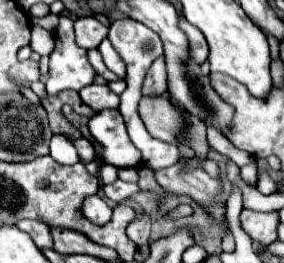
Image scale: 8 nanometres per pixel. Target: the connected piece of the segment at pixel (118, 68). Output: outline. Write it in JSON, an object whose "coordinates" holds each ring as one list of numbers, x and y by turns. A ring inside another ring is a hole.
{"coordinates":[[104,40,102,44,100,44,100,54,102,54,102,58,104,58,104,64,106,64,106,68,108,70,112,70,120,80,124,80,124,76,126,76,126,64,122,62,122,58,118,56,118,52,112,48,112,44,110,44,110,40]]}

